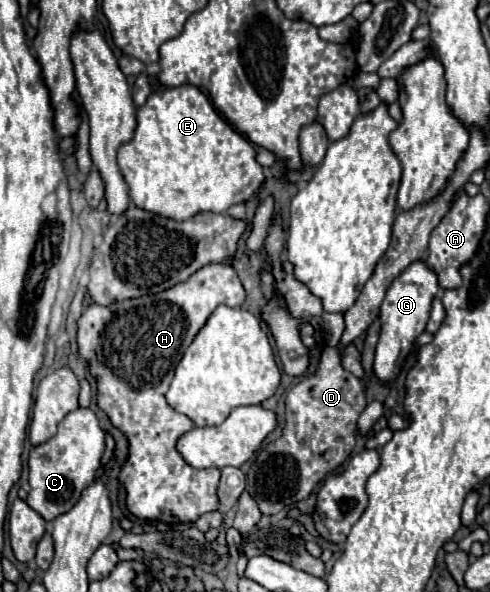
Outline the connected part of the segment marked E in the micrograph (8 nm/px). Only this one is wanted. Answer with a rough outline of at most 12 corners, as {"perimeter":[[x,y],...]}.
{"perimeter":[[191,84],[151,94],[117,162],[135,206],[225,212],[265,178]]}

